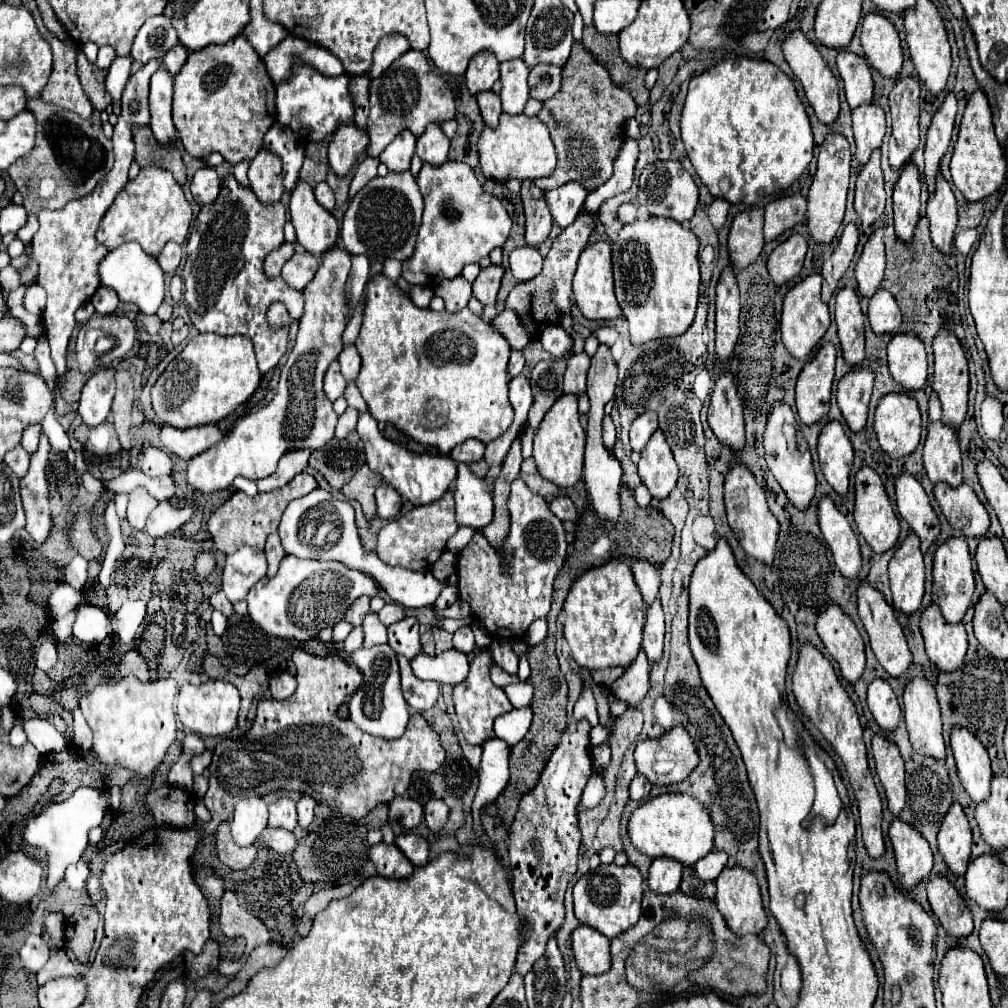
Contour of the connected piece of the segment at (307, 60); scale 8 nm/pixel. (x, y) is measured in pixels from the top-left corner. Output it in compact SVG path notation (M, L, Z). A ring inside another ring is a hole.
M291 35L283 39L275 49L271 49L263 57L263 61L275 85L279 85L281 81L287 81L293 75L295 63L309 65L325 77L337 77L343 73L343 65L333 53L329 53L327 49L323 49L313 41L305 41Z

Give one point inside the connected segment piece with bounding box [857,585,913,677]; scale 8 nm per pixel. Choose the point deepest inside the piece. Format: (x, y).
(888, 643)

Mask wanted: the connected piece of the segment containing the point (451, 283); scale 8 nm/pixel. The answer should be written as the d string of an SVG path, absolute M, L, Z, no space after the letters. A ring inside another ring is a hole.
M459 275L455 279L441 281L435 289L435 295L439 295L445 301L447 311L459 311L459 309L467 307L469 299L473 297L471 283L463 275Z

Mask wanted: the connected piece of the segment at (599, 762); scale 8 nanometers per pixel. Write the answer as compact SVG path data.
M607 743L593 749L593 767L595 767L595 771L603 773L603 769L609 765L609 761L611 761L611 749Z

